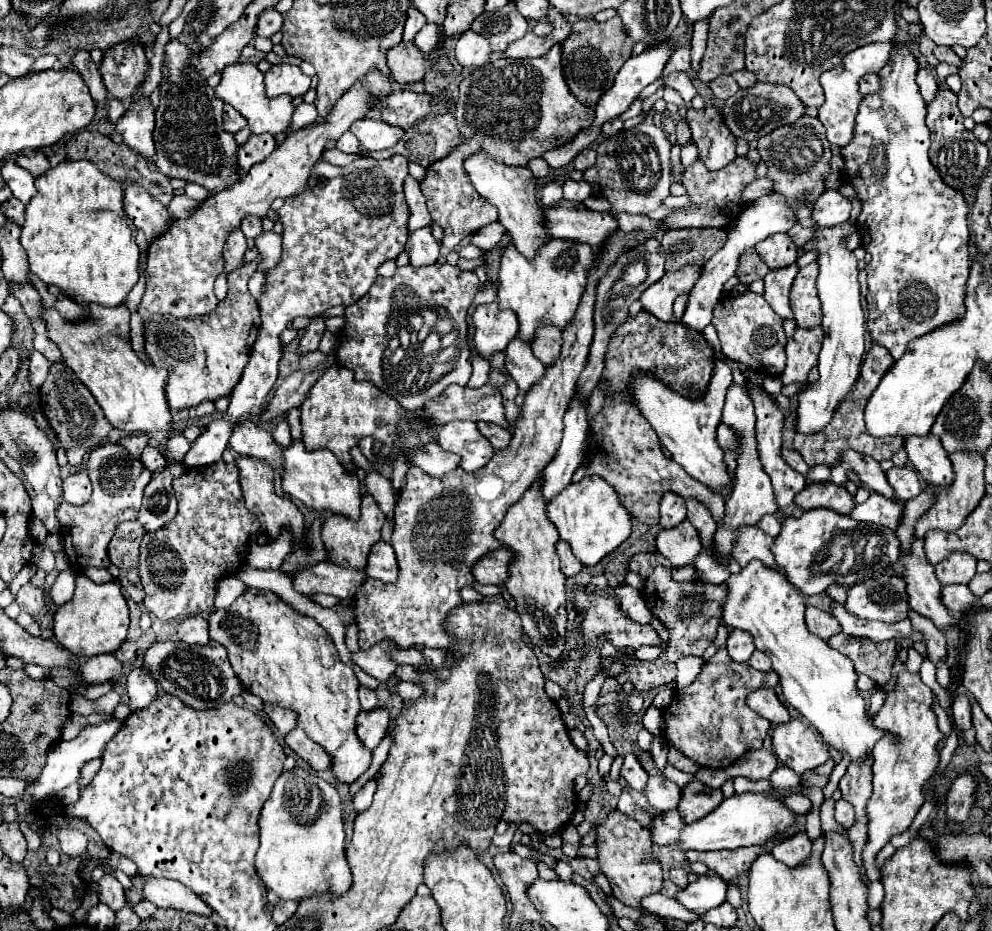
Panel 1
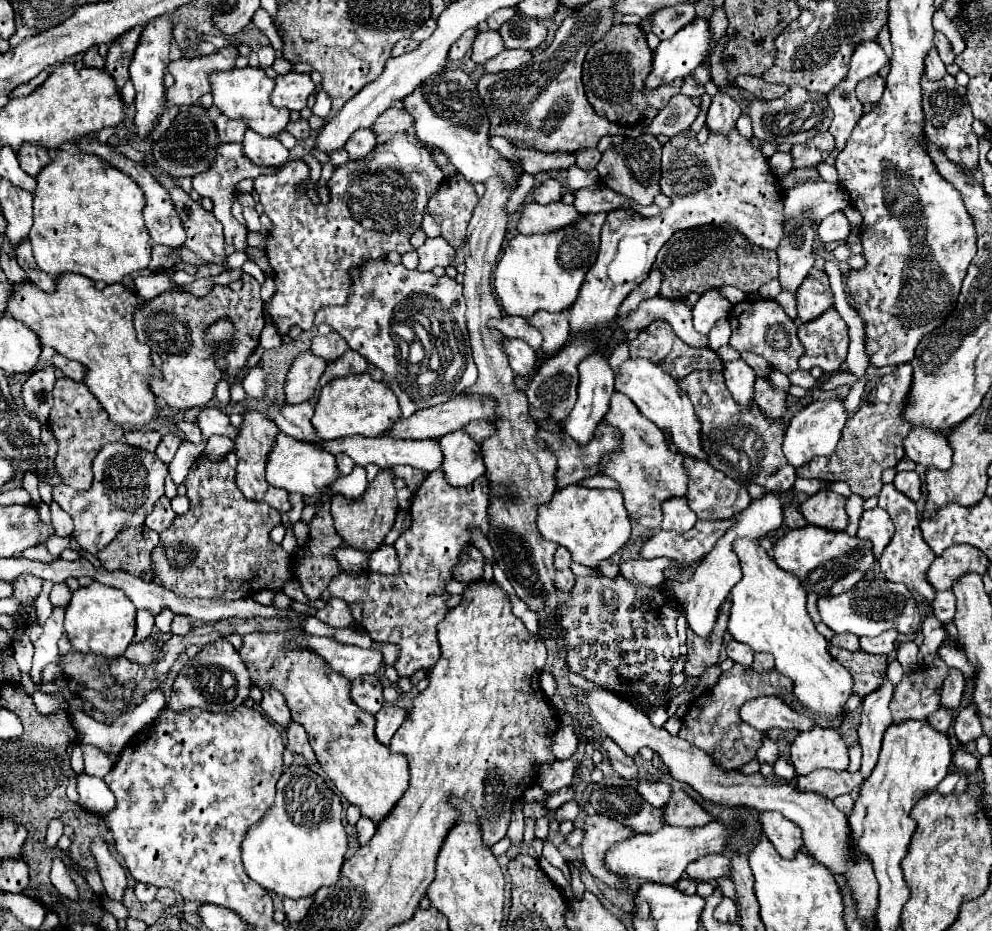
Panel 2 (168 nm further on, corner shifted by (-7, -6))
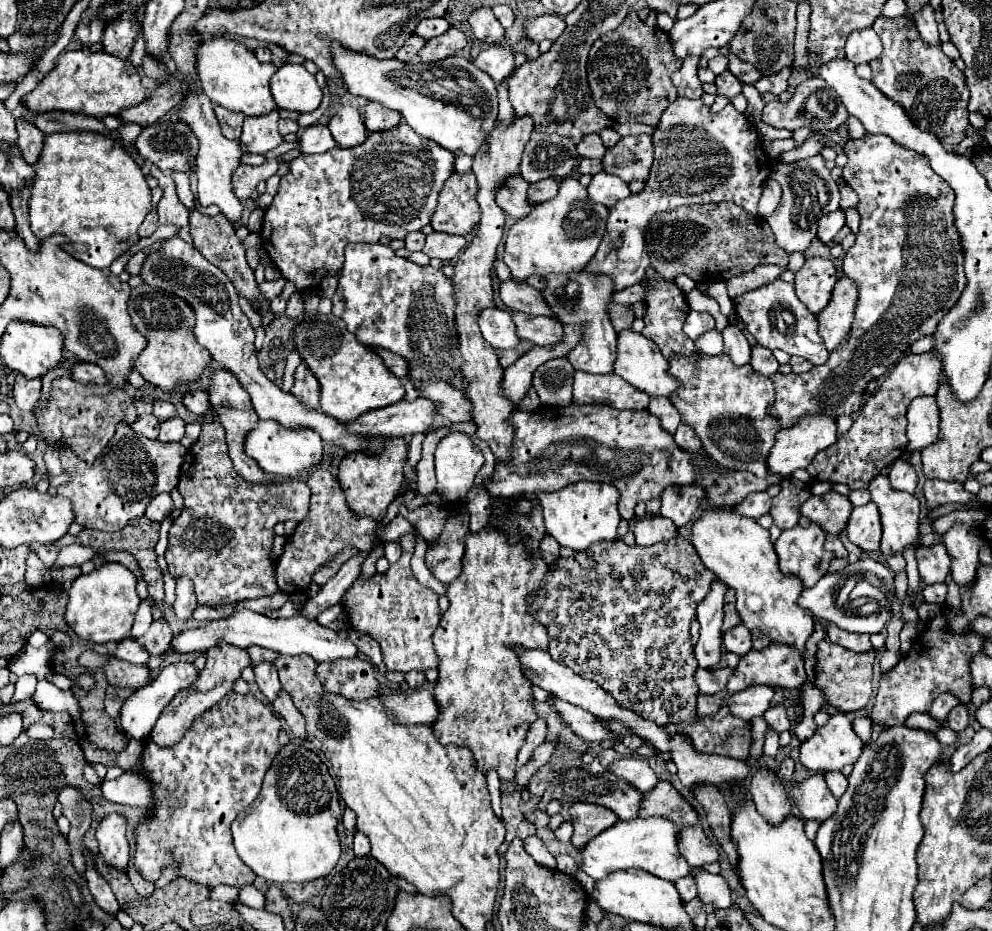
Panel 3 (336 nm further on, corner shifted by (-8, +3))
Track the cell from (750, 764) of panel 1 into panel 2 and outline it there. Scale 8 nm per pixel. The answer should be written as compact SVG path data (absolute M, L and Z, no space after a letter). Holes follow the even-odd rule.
M765 736L765 738L761 740L761 748L757 750L759 762L761 762L761 764L763 764L763 762L773 764L773 762L777 760L777 756L779 756L779 746L777 746L777 742L771 740L769 736Z

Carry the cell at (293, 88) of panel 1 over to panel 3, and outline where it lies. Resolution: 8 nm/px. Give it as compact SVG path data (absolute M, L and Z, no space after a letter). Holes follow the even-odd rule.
M282 65L270 81L272 97L280 109L310 113L322 101L322 89L302 65Z

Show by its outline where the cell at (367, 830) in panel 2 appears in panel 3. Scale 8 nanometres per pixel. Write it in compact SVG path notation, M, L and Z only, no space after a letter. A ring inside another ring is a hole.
M356 831L352 849L354 849L354 855L370 855L370 841L366 839L366 835L362 835L360 831Z

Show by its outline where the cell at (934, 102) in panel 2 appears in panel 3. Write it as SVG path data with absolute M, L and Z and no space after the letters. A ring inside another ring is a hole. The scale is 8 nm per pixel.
M878 17L872 27L884 45L882 55L870 63L874 85L886 97L900 103L920 129L932 131L944 145L956 147L966 137L966 127L970 125L966 109L968 87L964 73L942 53L940 45L926 47L918 29L912 27L906 19Z

